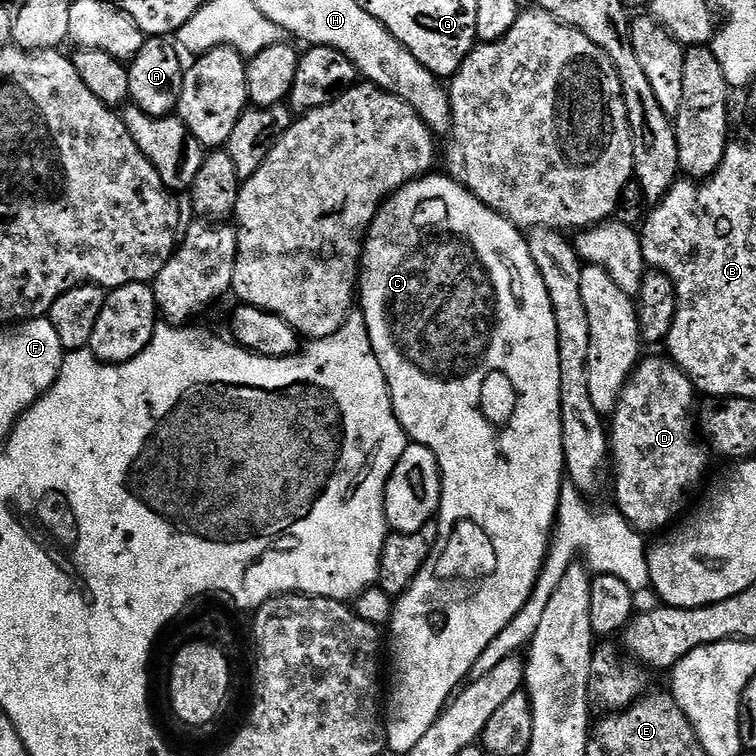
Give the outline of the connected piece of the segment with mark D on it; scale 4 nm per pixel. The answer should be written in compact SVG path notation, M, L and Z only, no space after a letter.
M663 355L652 356L641 359L638 367L633 371L632 375L628 377L628 382L624 386L624 390L620 395L620 400L616 404L615 412L610 416L610 460L611 463L616 463L616 504L615 507L618 511L628 520L639 533L649 534L648 532L660 532L663 533L664 527L667 524L675 525L680 515L688 508L688 503L692 500L692 495L700 488L700 483L704 480L704 475L708 472L708 452L709 449L696 441L696 424L692 421L692 403L695 402L697 393L694 391L694 385L691 380L688 379L682 369L676 367L672 363L671 359L665 358Z

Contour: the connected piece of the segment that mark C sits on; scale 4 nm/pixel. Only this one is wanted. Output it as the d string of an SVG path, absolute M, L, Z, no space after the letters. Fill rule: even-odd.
M429 174L419 177L404 185L388 197L366 237L362 271L358 281L358 308L362 313L374 354L384 371L388 383L388 393L392 396L392 409L398 422L404 428L409 441L426 446L436 455L440 463L440 475L448 472L448 492L440 490L440 510L444 520L492 520L488 528L496 532L496 552L500 552L500 572L492 574L492 580L480 588L480 612L424 612L424 608L436 608L440 600L432 596L432 604L424 604L420 596L412 600L408 596L408 612L400 612L400 620L404 624L420 624L420 628L412 628L412 632L404 632L408 640L412 640L412 656L408 656L408 684L404 684L404 692L412 692L412 696L396 696L396 724L392 724L392 739L386 744L396 744L396 754L407 754L408 744L419 740L441 716L446 705L453 699L454 693L465 683L469 673L490 642L518 615L532 599L537 591L536 583L540 580L540 571L544 568L544 559L548 556L548 535L554 531L554 521L559 510L560 488L566 483L564 471L564 447L562 446L562 422L560 421L560 355L558 354L558 330L554 310L550 302L550 294L546 290L546 282L534 262L528 249L529 241L524 240L525 233L517 228L511 220L501 216L493 208L487 208L474 193L468 191L459 179L451 180L448 176ZM412 604L420 604L420 620L412 620Z

